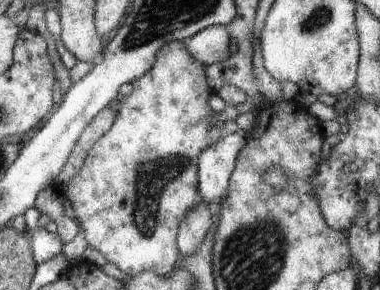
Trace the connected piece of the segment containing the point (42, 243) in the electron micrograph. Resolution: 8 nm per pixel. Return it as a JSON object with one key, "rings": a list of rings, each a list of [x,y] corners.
{"rings":[[[35,207],[25,214],[26,227],[30,232],[30,240],[32,240],[32,254],[34,254],[37,265],[56,258],[58,254],[63,254],[62,248],[64,248],[62,236],[58,232],[51,233],[42,228],[40,217],[41,212]]]}

